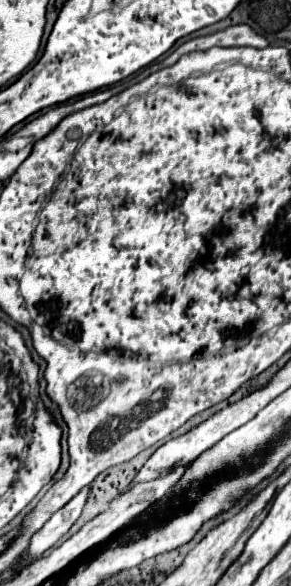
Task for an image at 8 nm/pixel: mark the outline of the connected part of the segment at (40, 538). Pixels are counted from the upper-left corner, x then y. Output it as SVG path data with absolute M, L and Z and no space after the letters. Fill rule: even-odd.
M90 485L86 489L82 489L76 497L72 497L58 513L54 513L54 517L50 517L50 521L46 521L46 525L34 535L34 539L30 539L28 553L32 553L32 561L36 561L48 549L52 549L68 533L68 529L78 521L82 509L86 505L84 503L86 495L90 495Z

